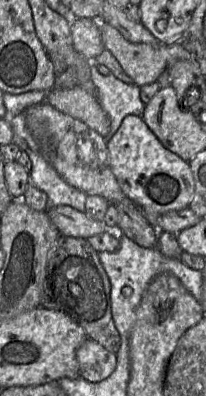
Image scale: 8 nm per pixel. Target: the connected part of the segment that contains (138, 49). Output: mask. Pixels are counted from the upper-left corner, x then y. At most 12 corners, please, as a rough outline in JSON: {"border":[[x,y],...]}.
{"border":[[104,21],[105,50],[137,86],[167,67],[164,45],[131,43]]}

